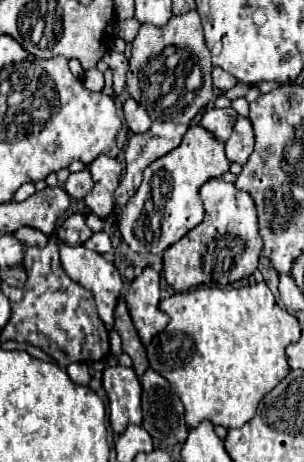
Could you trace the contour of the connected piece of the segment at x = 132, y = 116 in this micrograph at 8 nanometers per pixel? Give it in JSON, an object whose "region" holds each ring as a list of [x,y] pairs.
{"region":[[[132,97],[126,99],[126,103],[124,103],[124,117],[126,117],[126,125],[132,133],[144,133],[144,131],[148,131],[150,123],[152,123],[148,113]]]}

